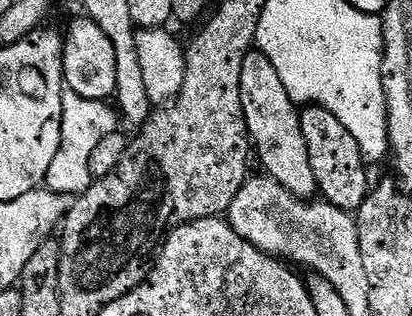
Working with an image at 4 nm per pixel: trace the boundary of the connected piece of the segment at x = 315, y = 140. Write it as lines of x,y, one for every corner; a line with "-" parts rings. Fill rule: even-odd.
315,104
305,105
300,110
300,124
302,126
302,136
306,136
306,152
310,152
310,168
314,168
314,180
319,197
331,206
336,206
339,210
349,212
359,210
369,196
370,185
368,186
369,167
358,148
358,138
350,136
350,132
346,132
346,124
342,124
342,120
338,120
338,116
334,116
326,108

